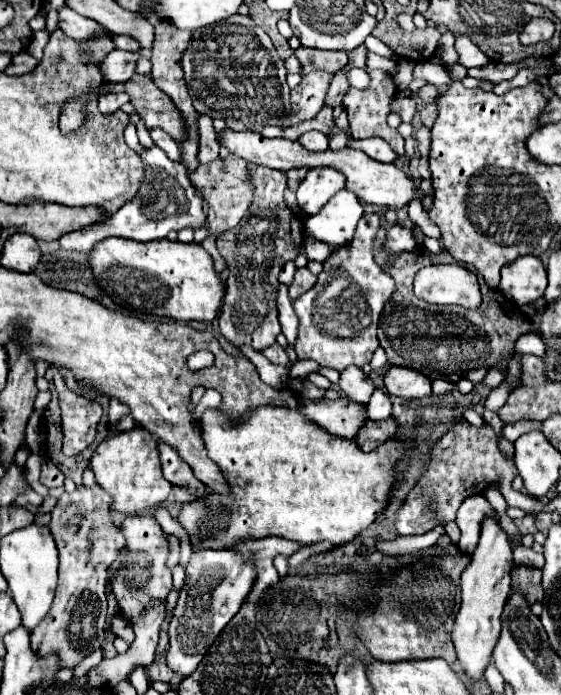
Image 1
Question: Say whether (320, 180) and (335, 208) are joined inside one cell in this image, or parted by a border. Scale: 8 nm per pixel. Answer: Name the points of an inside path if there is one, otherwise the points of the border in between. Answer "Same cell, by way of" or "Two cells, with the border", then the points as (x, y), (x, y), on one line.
Two cells, with the border (309, 216), (317, 215), (322, 210), (322, 207), (338, 191), (345, 188)

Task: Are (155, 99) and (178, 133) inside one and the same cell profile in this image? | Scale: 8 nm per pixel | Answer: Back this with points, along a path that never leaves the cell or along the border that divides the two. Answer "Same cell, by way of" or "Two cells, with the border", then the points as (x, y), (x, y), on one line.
Same cell, by way of (166, 116), (171, 127)

